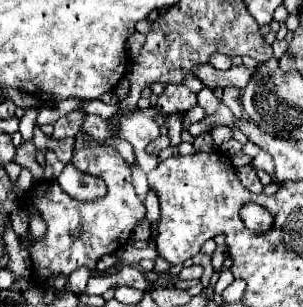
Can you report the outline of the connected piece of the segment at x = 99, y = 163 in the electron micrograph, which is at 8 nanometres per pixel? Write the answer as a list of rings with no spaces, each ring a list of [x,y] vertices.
[[[78,134],[72,162],[78,170],[94,174],[106,182],[108,194],[104,198],[92,202],[76,200],[68,196],[60,188],[60,184],[44,184],[44,182],[34,184],[32,190],[28,190],[22,198],[22,204],[36,208],[42,220],[46,222],[46,234],[42,238],[34,238],[30,232],[26,234],[26,240],[30,242],[28,254],[32,260],[32,278],[40,284],[46,282],[50,276],[60,274],[70,276],[70,272],[80,266],[96,270],[96,264],[104,254],[116,252],[130,240],[134,226],[146,214],[142,200],[134,192],[128,162],[120,156],[120,152],[116,152],[110,146],[82,148],[86,138],[88,138],[86,134]]]

